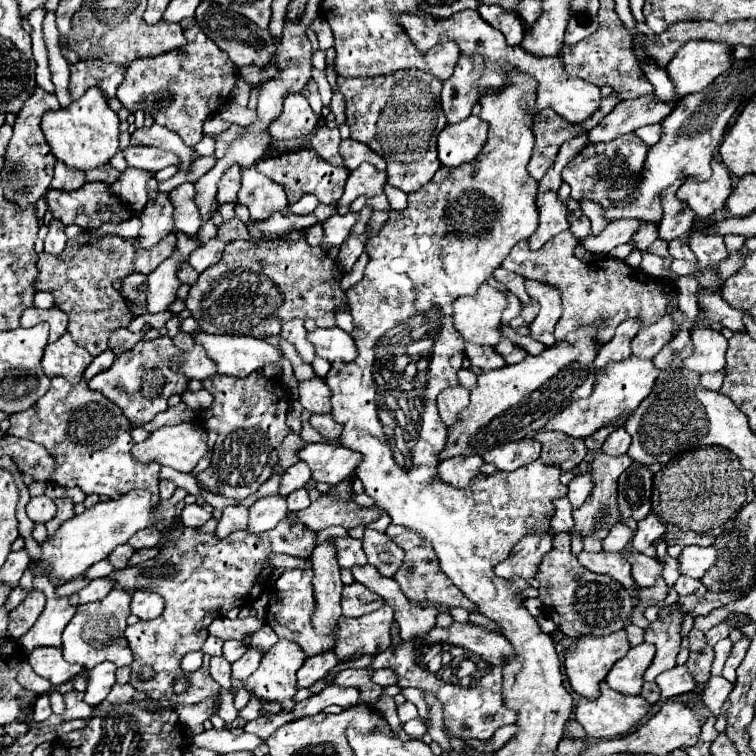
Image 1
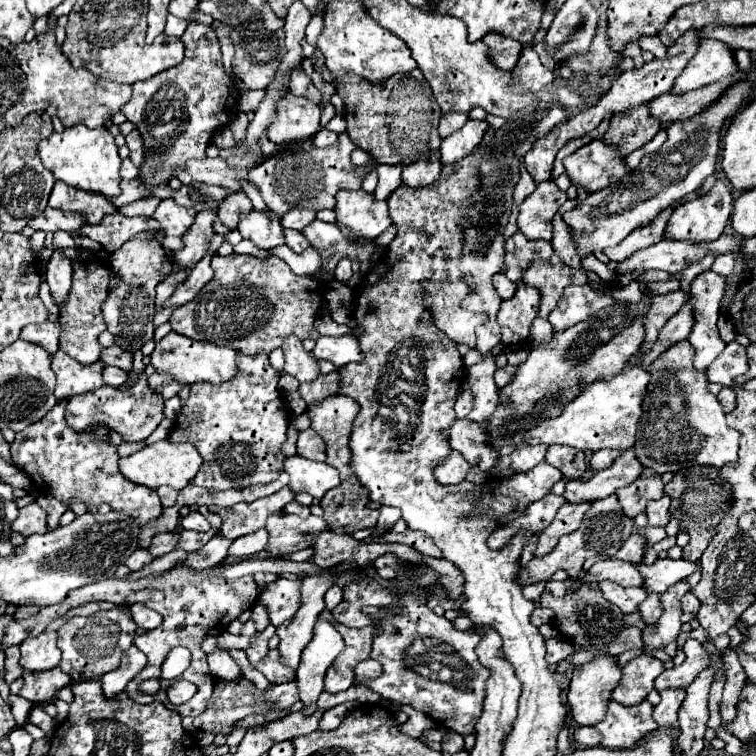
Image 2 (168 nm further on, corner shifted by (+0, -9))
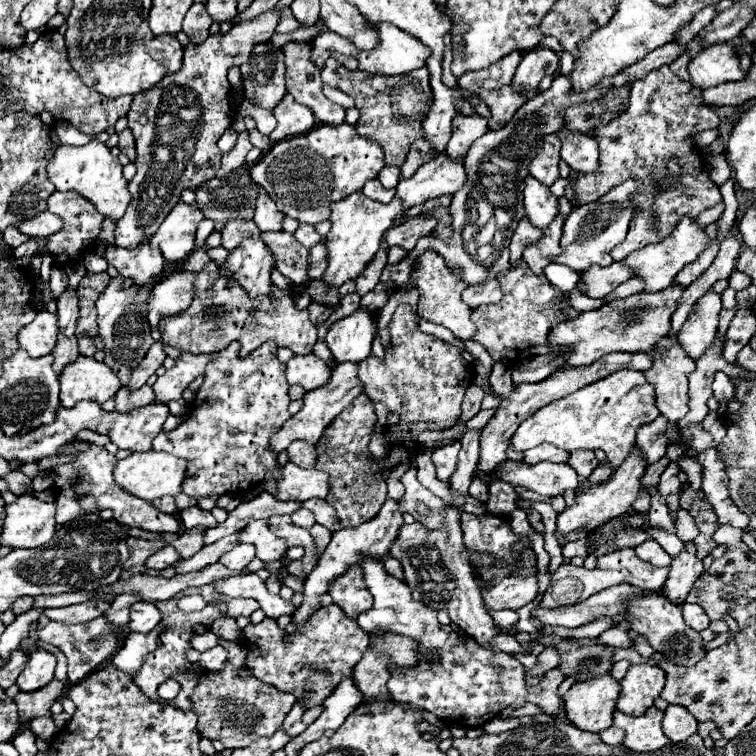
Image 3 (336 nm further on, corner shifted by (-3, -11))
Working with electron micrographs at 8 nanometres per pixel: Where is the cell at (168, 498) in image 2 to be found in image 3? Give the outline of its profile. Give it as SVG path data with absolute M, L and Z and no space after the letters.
M160 497L156 501L152 501L152 505L162 511L162 513L176 513L176 505L174 505L174 497Z

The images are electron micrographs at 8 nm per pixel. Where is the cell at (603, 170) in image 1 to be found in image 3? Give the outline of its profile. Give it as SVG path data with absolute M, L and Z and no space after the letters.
M566 125L560 127L560 131L554 133L562 141L560 157L578 173L592 173L596 171L598 163L598 147L596 139L592 135L584 135L578 131L568 131Z

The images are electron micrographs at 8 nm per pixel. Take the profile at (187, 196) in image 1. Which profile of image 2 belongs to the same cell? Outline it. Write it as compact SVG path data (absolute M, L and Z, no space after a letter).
M163 199L157 207L157 211L153 213L153 217L161 223L161 231L165 235L161 245L165 249L177 251L177 249L181 249L183 233L189 229L189 225L193 225L195 209L181 207L173 199Z

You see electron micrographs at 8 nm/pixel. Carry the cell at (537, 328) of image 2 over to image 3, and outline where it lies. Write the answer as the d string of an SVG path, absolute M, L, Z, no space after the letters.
M550 263L550 265L544 269L544 275L546 275L546 279L548 279L556 289L560 289L560 291L564 291L564 293L572 291L572 289L576 287L578 279L580 279L580 275L578 275L576 271L572 271L572 269L566 267L566 265L556 265L556 263Z

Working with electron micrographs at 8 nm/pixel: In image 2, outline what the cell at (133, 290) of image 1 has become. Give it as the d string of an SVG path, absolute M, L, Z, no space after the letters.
M159 231L139 233L131 241L127 241L121 249L113 251L109 257L111 271L117 277L117 289L113 295L107 297L103 307L103 317L107 329L115 335L115 343L129 351L141 349L143 343L153 339L155 287L173 271L173 265L169 265L169 259L161 247L161 239L163 237Z

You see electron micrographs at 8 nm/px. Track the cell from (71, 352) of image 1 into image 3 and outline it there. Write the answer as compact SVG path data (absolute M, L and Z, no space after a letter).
M78 357L76 363L68 365L60 375L60 401L62 407L70 409L78 401L104 403L116 395L120 379L112 375L110 367L98 363L92 357Z

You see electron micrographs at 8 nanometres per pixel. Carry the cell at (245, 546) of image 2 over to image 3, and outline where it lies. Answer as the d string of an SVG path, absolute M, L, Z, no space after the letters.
M236 545L232 551L224 553L220 557L220 563L224 567L228 567L230 571L242 571L244 567L248 567L248 563L254 559L256 551L252 545Z

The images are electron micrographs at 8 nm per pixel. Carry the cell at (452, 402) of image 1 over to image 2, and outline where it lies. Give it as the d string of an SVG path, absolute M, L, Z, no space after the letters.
M455 419L449 427L449 445L481 471L493 469L499 459L499 455L485 445L485 433L481 433L481 427L469 419Z

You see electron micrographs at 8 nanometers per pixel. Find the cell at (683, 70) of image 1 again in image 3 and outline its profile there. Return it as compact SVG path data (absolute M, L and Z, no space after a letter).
M728 43L704 47L688 65L690 85L698 89L716 87L728 81L742 81L746 73L740 69L738 53Z

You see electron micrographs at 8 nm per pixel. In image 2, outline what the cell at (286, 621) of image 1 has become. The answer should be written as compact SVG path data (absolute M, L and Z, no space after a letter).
M279 577L275 583L267 585L259 597L267 605L269 621L273 625L283 625L291 621L301 607L301 579Z

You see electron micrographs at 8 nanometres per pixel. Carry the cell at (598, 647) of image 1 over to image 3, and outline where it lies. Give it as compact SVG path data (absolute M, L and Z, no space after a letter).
M610 675L574 683L562 697L564 713L574 727L600 733L612 725L618 691L620 683L614 681Z

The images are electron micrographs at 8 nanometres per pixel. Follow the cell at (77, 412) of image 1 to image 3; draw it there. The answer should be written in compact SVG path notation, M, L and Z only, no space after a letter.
M90 445L90 449L76 453L76 461L54 467L54 491L56 491L56 521L58 523L68 523L74 517L82 515L82 507L80 507L80 499L84 495L92 495L98 503L98 509L112 509L114 519L130 525L130 527L140 527L146 531L172 531L178 533L180 531L180 521L176 519L176 515L164 515L160 511L156 511L148 501L138 499L134 495L128 495L126 491L122 491L120 487L116 487L112 471L116 467L116 457L110 455L104 447L98 445Z

